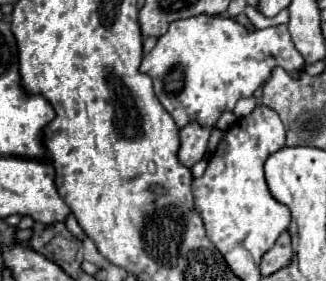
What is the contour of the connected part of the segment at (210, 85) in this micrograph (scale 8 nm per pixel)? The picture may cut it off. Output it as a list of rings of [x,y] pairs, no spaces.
[[[189,17],[171,23],[167,33],[143,57],[139,71],[153,79],[159,103],[183,129],[187,123],[215,127],[225,111],[233,111],[241,97],[251,97],[269,79],[273,67],[283,67],[291,75],[303,71],[303,59],[295,49],[287,25],[247,31],[229,17]]]

